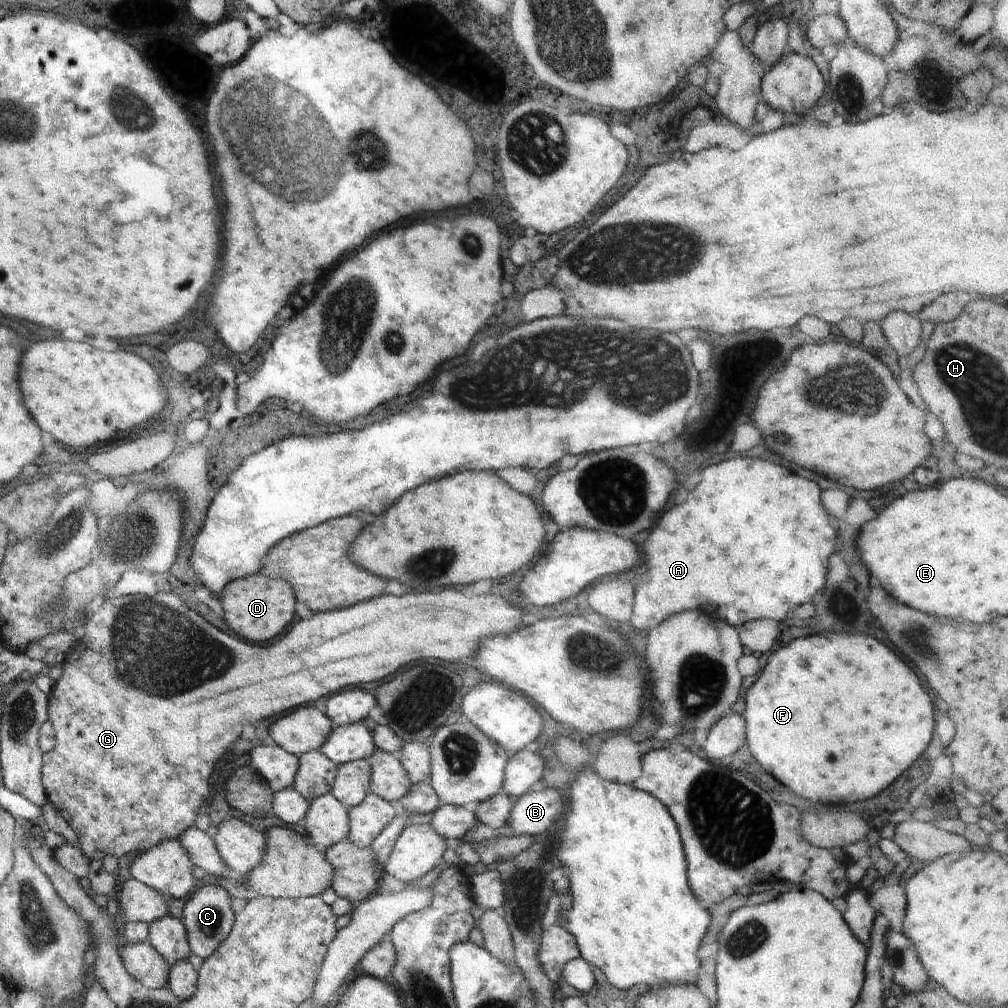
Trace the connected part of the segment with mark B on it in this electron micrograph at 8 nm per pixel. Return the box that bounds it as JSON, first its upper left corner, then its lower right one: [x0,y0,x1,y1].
[505,788,562,839]

